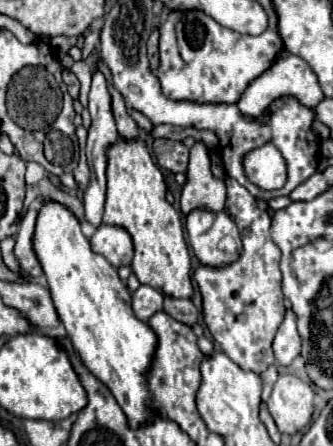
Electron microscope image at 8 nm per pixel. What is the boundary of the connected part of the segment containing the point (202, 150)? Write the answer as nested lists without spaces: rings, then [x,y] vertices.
[[[195,143],[191,147],[189,165],[185,171],[185,185],[180,195],[180,210],[189,215],[193,209],[205,211],[223,211],[225,207],[225,181],[217,179],[211,173],[207,147],[203,143]]]

